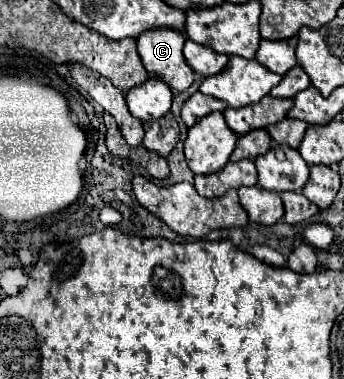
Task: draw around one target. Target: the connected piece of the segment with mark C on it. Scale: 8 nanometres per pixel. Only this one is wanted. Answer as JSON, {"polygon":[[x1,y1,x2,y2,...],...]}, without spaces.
{"polygon":[[149,30,137,38,137,50,149,78,159,78,177,92,193,84,193,70,185,64,183,44,185,36,177,30]]}

